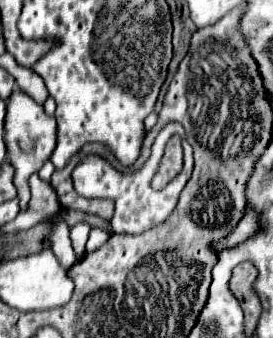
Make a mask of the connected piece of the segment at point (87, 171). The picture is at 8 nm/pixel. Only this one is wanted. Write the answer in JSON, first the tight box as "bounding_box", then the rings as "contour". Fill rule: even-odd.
{"bounding_box":[72,124,194,234],"contour":[[[166,124],[160,134],[156,136],[154,144],[152,144],[152,154],[150,158],[144,162],[146,168],[140,168],[138,172],[132,172],[132,174],[124,174],[124,172],[118,172],[106,158],[102,156],[96,156],[96,154],[90,154],[90,156],[84,156],[74,172],[72,172],[72,184],[74,184],[74,190],[84,196],[84,198],[108,198],[108,200],[114,200],[114,206],[116,206],[116,212],[114,212],[114,218],[112,218],[112,230],[114,233],[126,233],[126,234],[140,234],[144,231],[152,229],[160,224],[162,220],[166,220],[170,216],[170,212],[174,210],[176,202],[178,202],[178,196],[182,192],[182,188],[186,186],[186,182],[190,180],[190,174],[192,174],[192,168],[194,168],[194,158],[192,158],[192,146],[188,144],[186,136],[180,134],[182,138],[182,146],[184,146],[184,166],[180,170],[180,174],[170,180],[162,190],[152,190],[150,188],[150,178],[152,178],[152,172],[156,172],[156,168],[150,168],[150,166],[156,166],[158,160],[156,160],[156,154],[160,156],[160,152],[164,150],[164,144],[166,140],[172,136],[172,130],[170,130],[170,124]]]}

